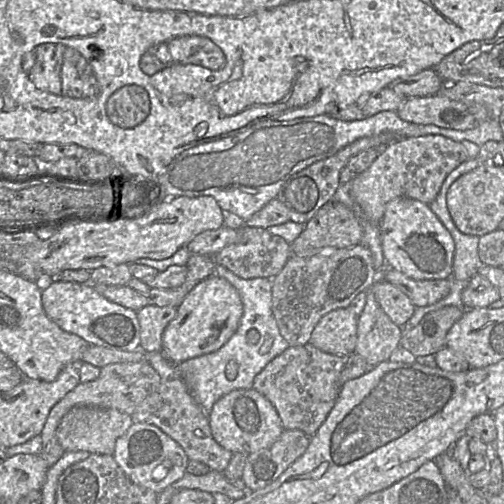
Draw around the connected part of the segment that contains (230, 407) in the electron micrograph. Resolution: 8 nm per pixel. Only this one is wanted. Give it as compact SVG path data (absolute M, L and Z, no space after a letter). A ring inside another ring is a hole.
M253 388L234 390L221 397L209 413L209 424L214 440L221 447L246 455L271 446L284 430L275 407Z

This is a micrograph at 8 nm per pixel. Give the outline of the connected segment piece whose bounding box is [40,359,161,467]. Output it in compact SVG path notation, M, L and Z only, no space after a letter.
M147 360L135 363L114 363L100 368L99 377L90 382L79 383L68 392L50 410L45 425L41 431L41 457L48 467L52 467L65 453L56 436L57 427L62 417L76 406L112 408L131 415L137 406L159 386L161 378Z

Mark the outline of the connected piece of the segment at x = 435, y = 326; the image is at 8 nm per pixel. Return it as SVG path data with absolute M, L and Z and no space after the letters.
M446 306L429 313L412 329L403 331L400 347L416 357L434 355L446 347L446 336L465 308Z

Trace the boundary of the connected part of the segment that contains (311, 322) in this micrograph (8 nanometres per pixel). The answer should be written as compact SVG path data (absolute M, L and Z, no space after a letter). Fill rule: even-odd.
M362 243L351 248L324 248L313 256L291 255L281 272L272 279L272 312L280 334L290 346L310 343L312 332L324 315L349 307L359 293L371 289L377 278L372 253Z

